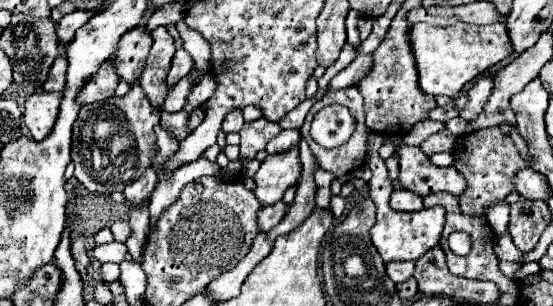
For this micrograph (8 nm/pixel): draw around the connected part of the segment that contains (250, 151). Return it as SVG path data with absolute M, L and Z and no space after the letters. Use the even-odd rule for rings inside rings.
M256 119L252 123L244 123L240 129L240 158L254 159L256 153L265 149L266 143L278 135L282 129L278 123Z

